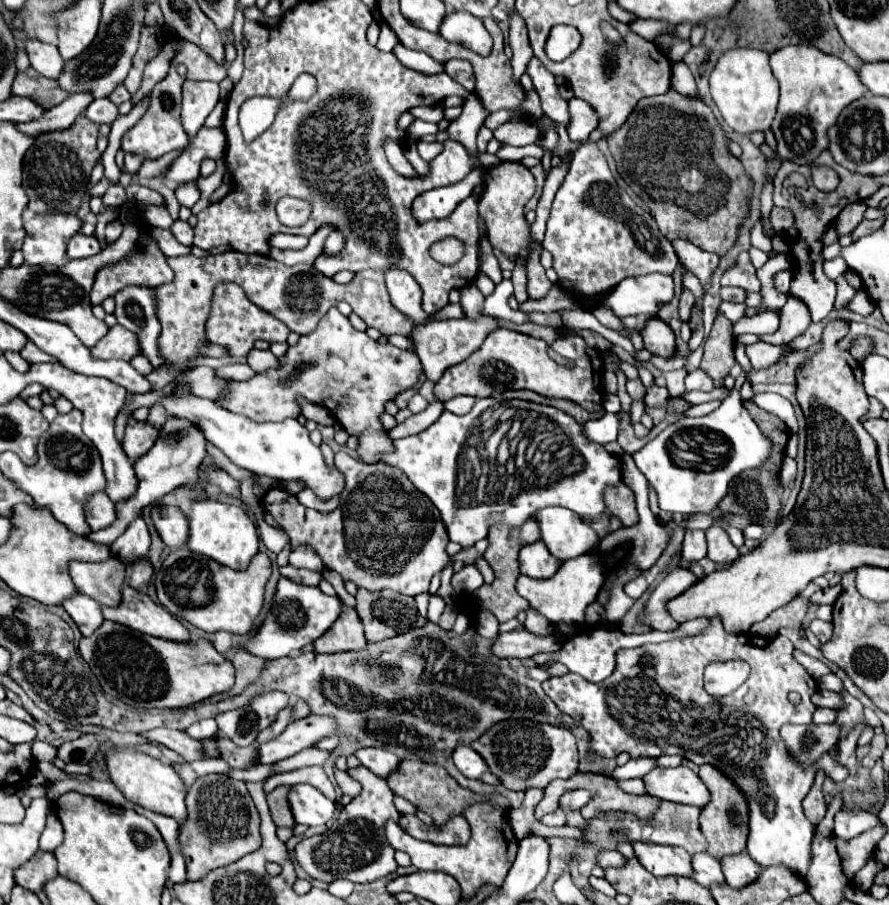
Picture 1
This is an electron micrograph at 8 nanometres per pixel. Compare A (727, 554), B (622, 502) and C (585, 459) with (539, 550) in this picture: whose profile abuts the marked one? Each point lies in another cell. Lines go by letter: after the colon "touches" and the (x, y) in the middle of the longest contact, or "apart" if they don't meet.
A: apart
B: apart
C: apart

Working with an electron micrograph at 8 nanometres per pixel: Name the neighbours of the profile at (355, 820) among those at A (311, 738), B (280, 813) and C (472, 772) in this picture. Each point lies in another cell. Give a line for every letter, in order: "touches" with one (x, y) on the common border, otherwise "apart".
A: apart
B: apart
C: apart

